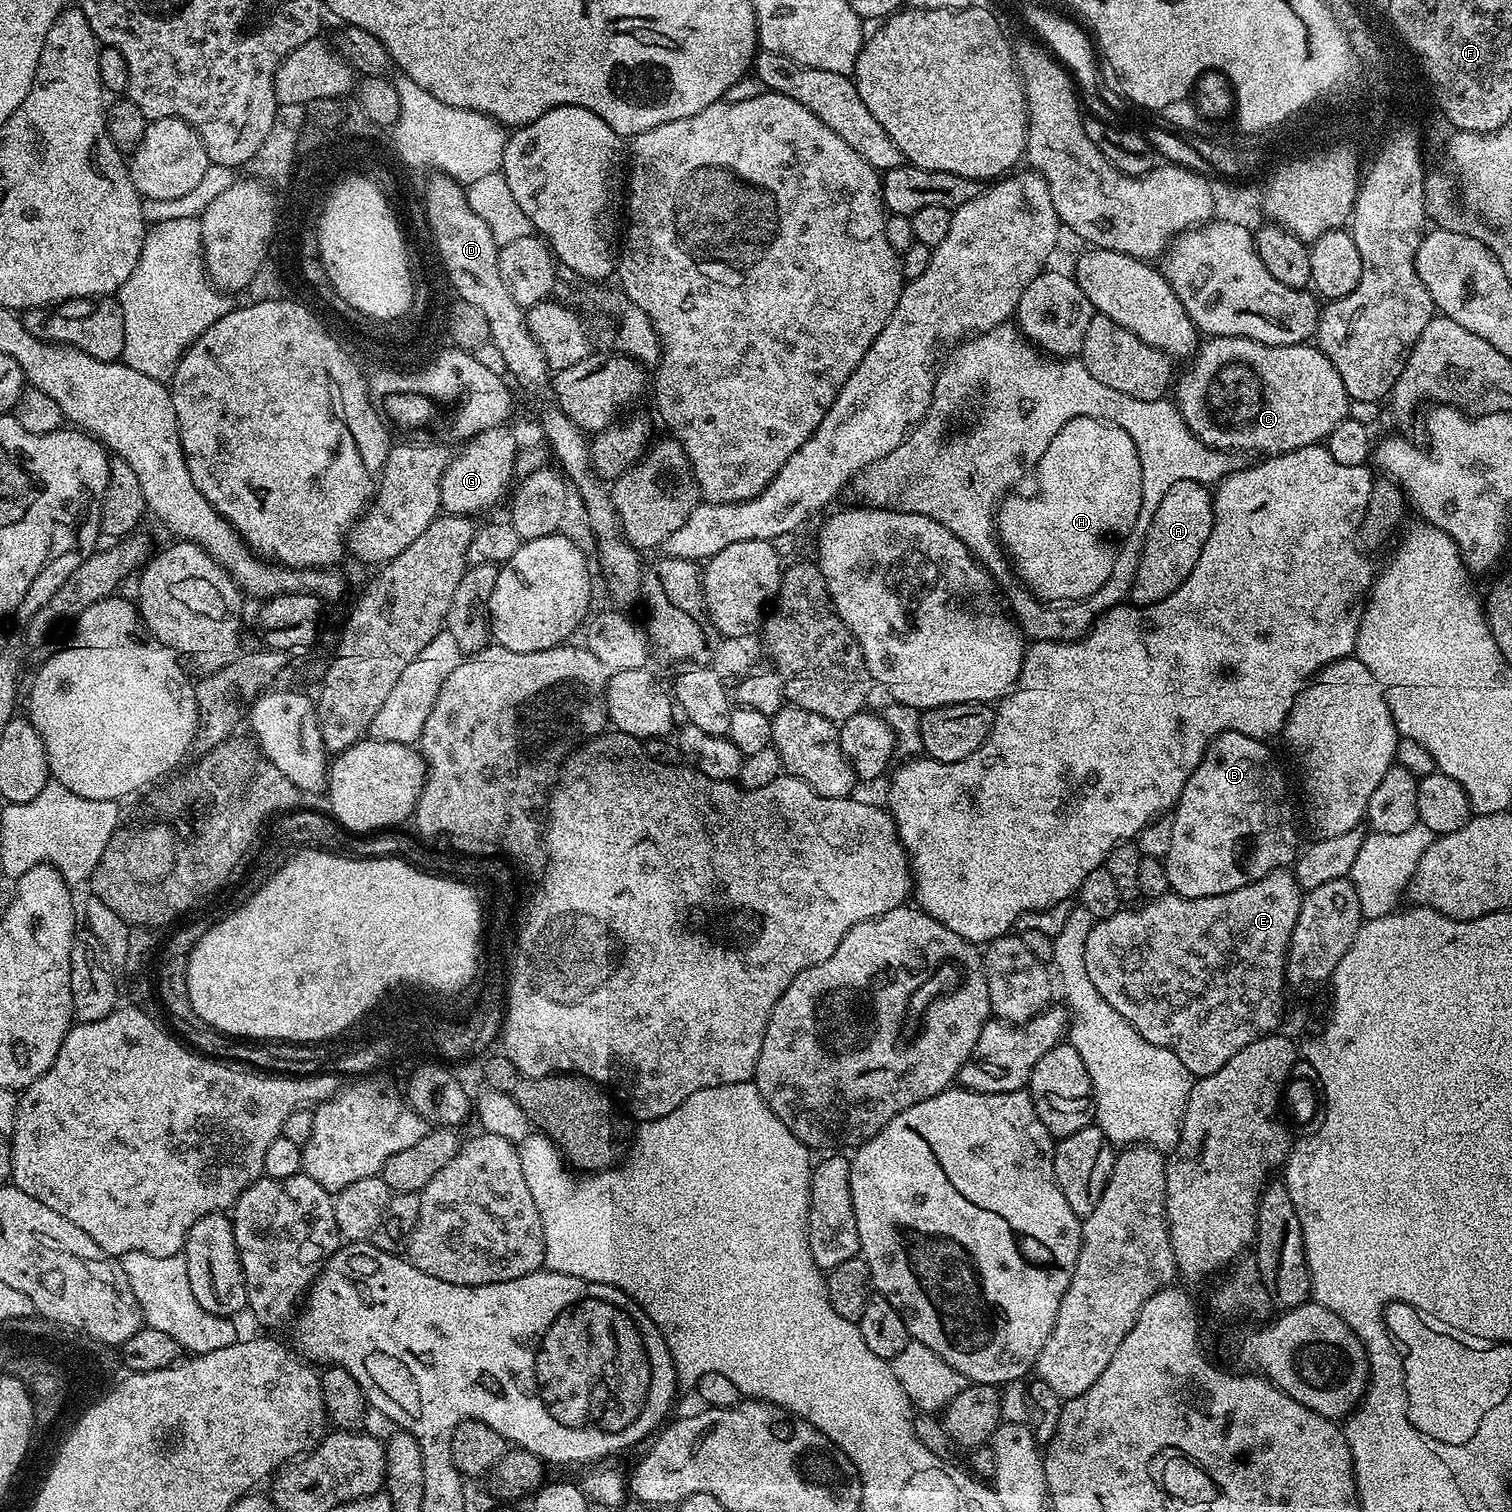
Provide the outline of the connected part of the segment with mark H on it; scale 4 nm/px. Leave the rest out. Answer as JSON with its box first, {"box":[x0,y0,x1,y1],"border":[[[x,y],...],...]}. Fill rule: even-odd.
{"box":[994,416,1141,602],"border":[[[1079,416],[1071,419],[1070,422],[1066,422],[1062,430],[1047,444],[1046,453],[1043,454],[1037,464],[1036,474],[1038,474],[1038,482],[1044,490],[1044,498],[1016,496],[1017,494],[1005,496],[994,516],[999,543],[1011,559],[1012,556],[1016,559],[1014,568],[1019,579],[1027,584],[1032,589],[1032,593],[1040,597],[1041,600],[1045,602],[1079,602],[1085,600],[1087,596],[1094,594],[1094,590],[1098,590],[1104,585],[1106,578],[1110,578],[1110,570],[1114,570],[1116,565],[1117,541],[1127,535],[1127,532],[1137,520],[1138,510],[1141,509],[1141,459],[1138,458],[1137,446],[1134,444],[1134,440],[1130,438],[1130,434],[1118,427],[1117,424],[1111,424],[1095,416]]]}

